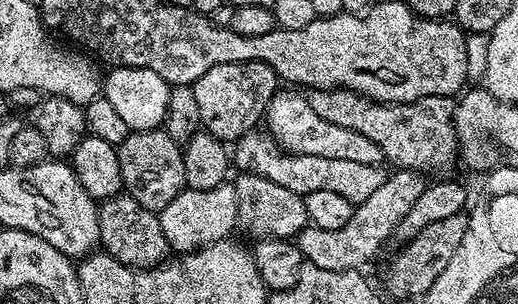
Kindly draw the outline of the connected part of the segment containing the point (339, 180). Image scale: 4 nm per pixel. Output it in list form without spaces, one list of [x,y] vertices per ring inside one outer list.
[[[258,133],[245,134],[236,143],[241,169],[264,176],[272,180],[272,184],[288,188],[288,192],[296,192],[303,196],[321,190],[337,192],[339,196],[344,196],[344,200],[357,204],[368,200],[368,196],[372,196],[372,192],[376,192],[376,188],[380,188],[386,179],[387,171],[381,165],[359,164],[353,160],[328,160],[328,156],[287,154],[285,150],[279,148],[269,133]]]

